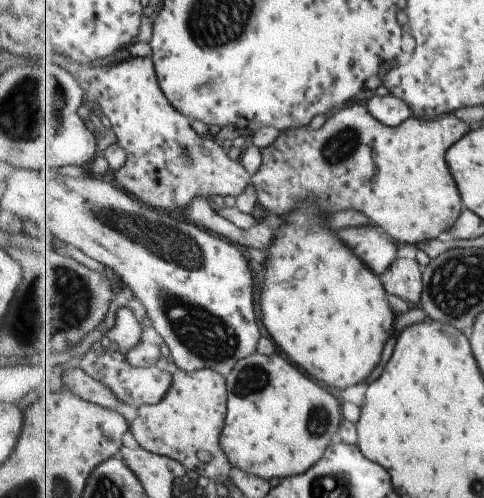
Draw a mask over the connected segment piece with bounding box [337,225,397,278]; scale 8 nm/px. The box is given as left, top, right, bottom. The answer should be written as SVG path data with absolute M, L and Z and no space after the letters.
M379 226L347 227L337 232L347 246L380 278L397 258L397 242Z

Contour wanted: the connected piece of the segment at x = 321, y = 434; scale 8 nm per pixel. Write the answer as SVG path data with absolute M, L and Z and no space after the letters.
M257 352L245 357L226 376L226 381L229 403L226 428L221 438L223 452L226 452L233 467L240 468L247 474L265 480L279 478L280 481L305 474L323 458L333 436L340 432L344 414L339 400L279 354L267 356Z

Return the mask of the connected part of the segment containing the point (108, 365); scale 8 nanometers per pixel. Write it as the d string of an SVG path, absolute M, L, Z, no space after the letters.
M115 348L107 351L90 352L76 362L87 374L103 385L107 385L124 404L131 408L140 409L143 405L159 404L173 384L173 372L168 368L164 371L159 368L138 367L128 362Z

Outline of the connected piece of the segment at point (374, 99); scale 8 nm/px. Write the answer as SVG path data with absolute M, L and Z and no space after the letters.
M393 94L384 97L370 95L366 105L373 116L387 126L397 127L414 115L410 104Z

